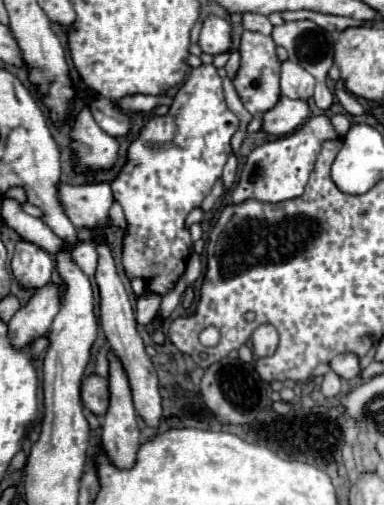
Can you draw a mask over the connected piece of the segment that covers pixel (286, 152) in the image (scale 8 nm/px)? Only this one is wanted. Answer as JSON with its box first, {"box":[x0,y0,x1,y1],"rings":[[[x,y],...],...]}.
{"box":[232,116,338,204],"rings":[[[314,116],[302,128],[292,132],[290,136],[256,146],[250,152],[250,156],[242,168],[236,188],[232,190],[232,202],[240,204],[248,198],[254,198],[260,202],[284,202],[284,200],[300,196],[306,188],[308,176],[314,168],[314,162],[318,158],[322,144],[326,140],[336,140],[336,138],[338,138],[338,134],[328,116]]]}

